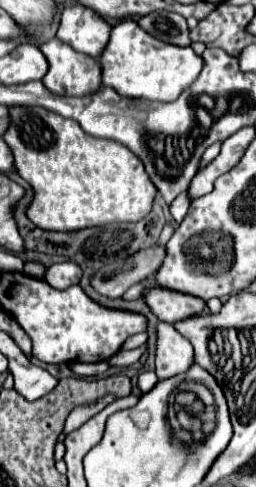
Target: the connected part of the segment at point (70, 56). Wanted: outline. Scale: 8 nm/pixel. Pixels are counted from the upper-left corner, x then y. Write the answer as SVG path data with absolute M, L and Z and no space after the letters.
M57 37L39 45L39 49L49 61L49 71L41 81L51 93L83 97L101 87L101 67L97 59L75 51Z

